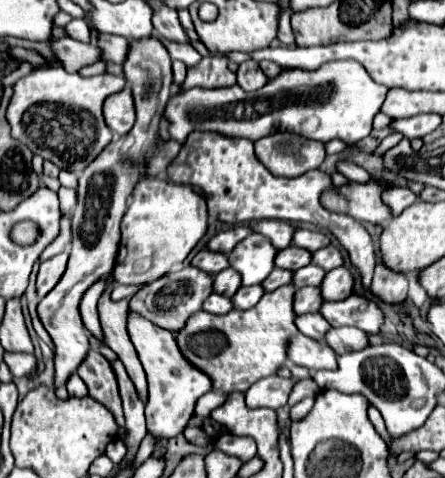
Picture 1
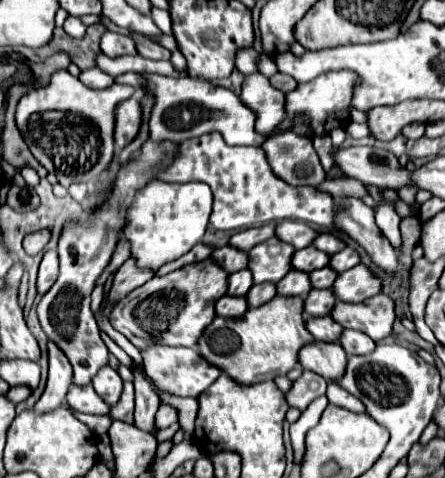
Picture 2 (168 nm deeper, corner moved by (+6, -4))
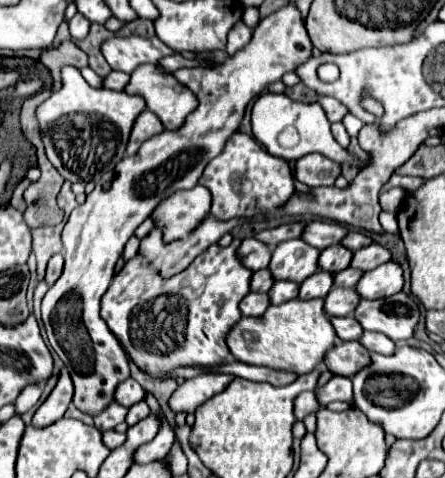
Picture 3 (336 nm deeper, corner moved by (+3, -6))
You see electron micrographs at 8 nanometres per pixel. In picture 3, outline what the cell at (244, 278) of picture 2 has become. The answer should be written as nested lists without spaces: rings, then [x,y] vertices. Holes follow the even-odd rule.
[[[259,270],[259,272],[253,272],[251,276],[251,292],[267,292],[273,284],[273,278],[269,274],[269,270]]]

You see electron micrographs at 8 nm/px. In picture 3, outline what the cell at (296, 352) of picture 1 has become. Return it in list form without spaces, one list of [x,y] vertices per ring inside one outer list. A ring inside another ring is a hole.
[[[341,342],[335,348],[327,350],[323,364],[333,374],[351,378],[355,372],[359,372],[359,368],[369,364],[369,352],[359,342]]]

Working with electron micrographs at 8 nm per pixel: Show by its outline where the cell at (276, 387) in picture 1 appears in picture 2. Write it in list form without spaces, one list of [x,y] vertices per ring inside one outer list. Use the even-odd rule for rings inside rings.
[[[304,370],[304,374],[294,382],[292,390],[286,392],[286,400],[290,406],[304,412],[308,404],[318,396],[322,396],[324,392],[326,392],[326,380],[320,374]]]

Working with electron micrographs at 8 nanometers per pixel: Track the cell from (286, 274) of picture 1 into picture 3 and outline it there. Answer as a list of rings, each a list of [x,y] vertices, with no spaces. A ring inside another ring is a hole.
[[[319,270],[299,284],[299,298],[303,298],[303,300],[325,298],[327,292],[331,290],[331,286],[333,286],[333,274]]]

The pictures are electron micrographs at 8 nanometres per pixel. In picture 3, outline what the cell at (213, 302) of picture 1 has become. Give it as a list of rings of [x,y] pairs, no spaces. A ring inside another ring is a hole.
[[[247,294],[241,302],[239,302],[239,310],[243,316],[261,316],[269,306],[269,298],[267,294]]]

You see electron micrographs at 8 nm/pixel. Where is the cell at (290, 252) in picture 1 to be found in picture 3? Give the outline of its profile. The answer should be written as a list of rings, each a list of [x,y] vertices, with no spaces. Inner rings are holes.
[[[333,244],[333,246],[325,248],[325,250],[321,250],[321,254],[319,254],[319,268],[327,270],[331,274],[339,272],[339,270],[349,266],[351,256],[353,256],[353,252],[349,252],[347,248],[343,248],[341,244]]]

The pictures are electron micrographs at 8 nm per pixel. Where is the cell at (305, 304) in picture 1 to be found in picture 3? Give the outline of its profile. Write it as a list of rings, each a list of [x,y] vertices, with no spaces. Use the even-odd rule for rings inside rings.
[[[331,288],[331,292],[325,296],[323,310],[329,316],[349,316],[357,304],[359,296],[353,288]]]

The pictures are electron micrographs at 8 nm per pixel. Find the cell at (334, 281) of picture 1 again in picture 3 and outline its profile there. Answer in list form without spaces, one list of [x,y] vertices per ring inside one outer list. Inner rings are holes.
[[[387,262],[377,266],[375,270],[363,272],[359,284],[355,290],[361,298],[375,300],[375,298],[387,298],[403,288],[403,270],[395,262]]]

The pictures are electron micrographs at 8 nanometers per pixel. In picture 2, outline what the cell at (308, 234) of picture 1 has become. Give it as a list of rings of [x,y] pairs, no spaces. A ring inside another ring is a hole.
[[[322,232],[316,240],[314,240],[314,246],[318,250],[326,250],[326,254],[336,254],[340,250],[344,250],[348,244],[336,234],[336,232]]]

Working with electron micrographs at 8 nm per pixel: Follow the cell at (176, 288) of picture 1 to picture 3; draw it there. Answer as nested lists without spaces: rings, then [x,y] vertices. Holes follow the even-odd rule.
[[[233,240],[231,246],[227,246],[227,248],[221,248],[221,246],[213,244],[213,246],[209,246],[201,256],[197,256],[183,272],[179,272],[179,274],[175,274],[175,276],[171,276],[171,278],[167,278],[167,280],[161,278],[161,276],[155,272],[155,268],[149,266],[141,256],[135,256],[135,258],[131,258],[131,260],[123,266],[123,270],[113,278],[109,290],[105,292],[105,296],[103,296],[103,300],[101,300],[101,316],[103,316],[103,320],[107,322],[109,330],[121,340],[121,344],[123,344],[125,350],[129,352],[131,360],[133,360],[141,370],[149,370],[151,374],[155,374],[155,376],[159,376],[159,378],[165,378],[165,372],[171,370],[171,368],[177,368],[177,366],[189,366],[189,364],[191,364],[191,366],[193,366],[193,364],[217,366],[217,364],[221,364],[221,362],[225,362],[225,360],[229,358],[229,348],[227,348],[227,344],[225,344],[225,334],[227,334],[227,332],[231,330],[231,326],[241,318],[241,312],[239,312],[237,306],[239,306],[241,298],[249,292],[249,280],[251,280],[251,274],[253,274],[249,268],[245,268],[245,266],[239,262],[239,258],[237,258],[237,254],[235,254],[237,246],[239,246],[239,240]]]

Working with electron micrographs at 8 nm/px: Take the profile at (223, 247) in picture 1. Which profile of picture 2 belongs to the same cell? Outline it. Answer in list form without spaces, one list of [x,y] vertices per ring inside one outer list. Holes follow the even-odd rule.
[[[268,222],[268,226],[258,226],[258,228],[248,228],[248,230],[240,230],[232,236],[230,244],[240,248],[240,250],[250,250],[260,242],[266,242],[268,238],[272,238],[276,234],[276,224]]]

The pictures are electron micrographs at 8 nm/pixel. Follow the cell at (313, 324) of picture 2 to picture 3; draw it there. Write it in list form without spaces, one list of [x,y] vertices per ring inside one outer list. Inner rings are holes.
[[[343,316],[343,318],[331,318],[331,326],[335,328],[335,334],[339,340],[359,340],[363,334],[363,328],[353,320],[353,316]]]

